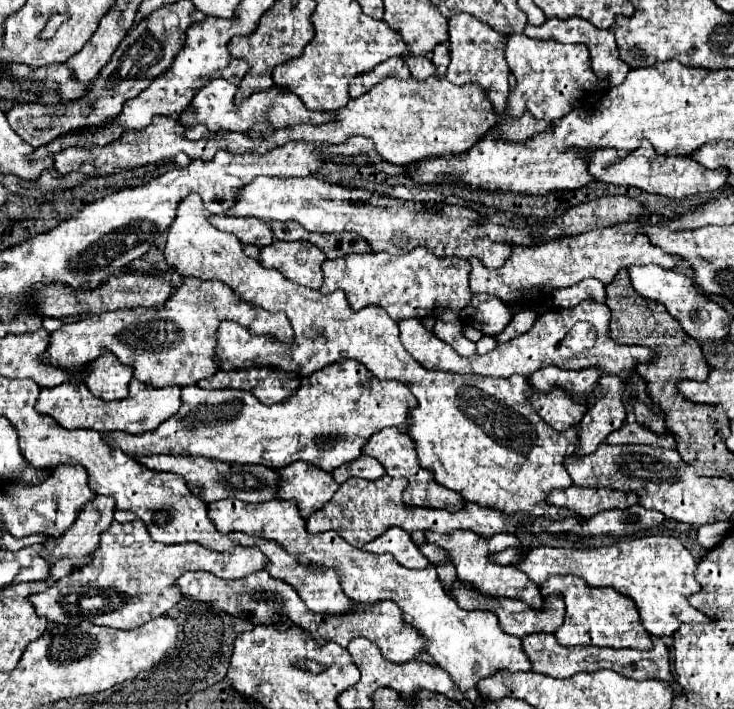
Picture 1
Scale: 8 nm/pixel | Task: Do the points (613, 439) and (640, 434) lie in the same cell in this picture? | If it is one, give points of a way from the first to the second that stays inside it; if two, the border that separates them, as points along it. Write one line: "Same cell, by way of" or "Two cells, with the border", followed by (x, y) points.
Same cell, by way of (628, 437)

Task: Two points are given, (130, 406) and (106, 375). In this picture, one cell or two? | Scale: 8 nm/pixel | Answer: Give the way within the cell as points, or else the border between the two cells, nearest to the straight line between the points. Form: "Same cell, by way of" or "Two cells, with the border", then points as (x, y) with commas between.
Two cells, with the border (84, 382), (87, 389), (95, 397), (111, 402), (125, 399), (125, 397), (129, 396), (130, 382), (134, 378)

